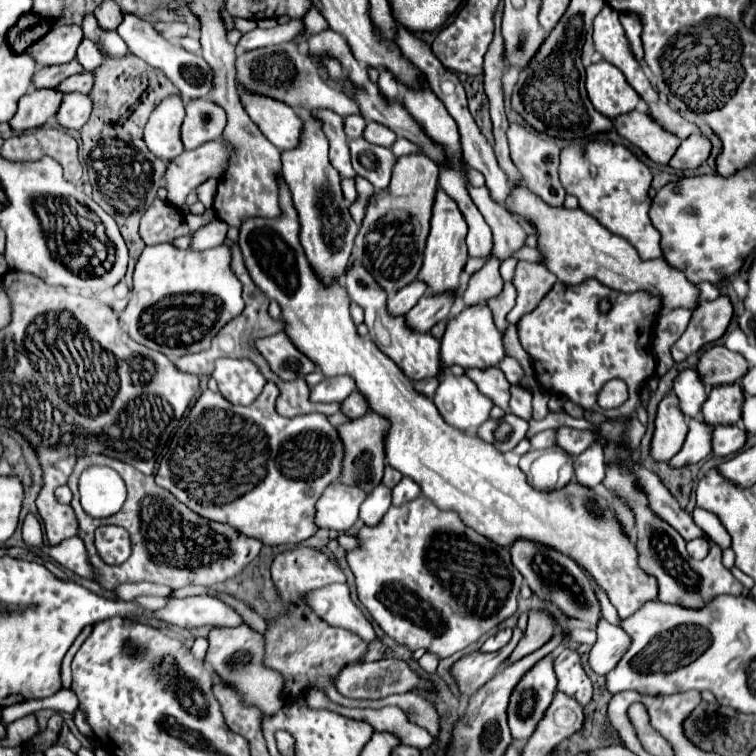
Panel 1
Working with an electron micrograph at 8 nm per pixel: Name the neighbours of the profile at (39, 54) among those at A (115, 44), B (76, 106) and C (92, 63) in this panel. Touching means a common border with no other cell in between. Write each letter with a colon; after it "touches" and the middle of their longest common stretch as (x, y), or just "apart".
A: touches (83, 31)
B: apart
C: touches (77, 48)

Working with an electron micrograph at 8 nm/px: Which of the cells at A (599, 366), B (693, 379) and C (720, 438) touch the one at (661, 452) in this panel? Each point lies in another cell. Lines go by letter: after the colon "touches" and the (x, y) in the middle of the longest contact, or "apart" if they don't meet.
A: apart
B: touches (678, 406)
C: apart

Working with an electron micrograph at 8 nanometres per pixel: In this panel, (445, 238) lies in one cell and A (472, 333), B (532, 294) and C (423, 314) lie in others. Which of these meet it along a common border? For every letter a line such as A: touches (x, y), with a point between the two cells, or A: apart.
A: apart
B: apart
C: touches (440, 294)

